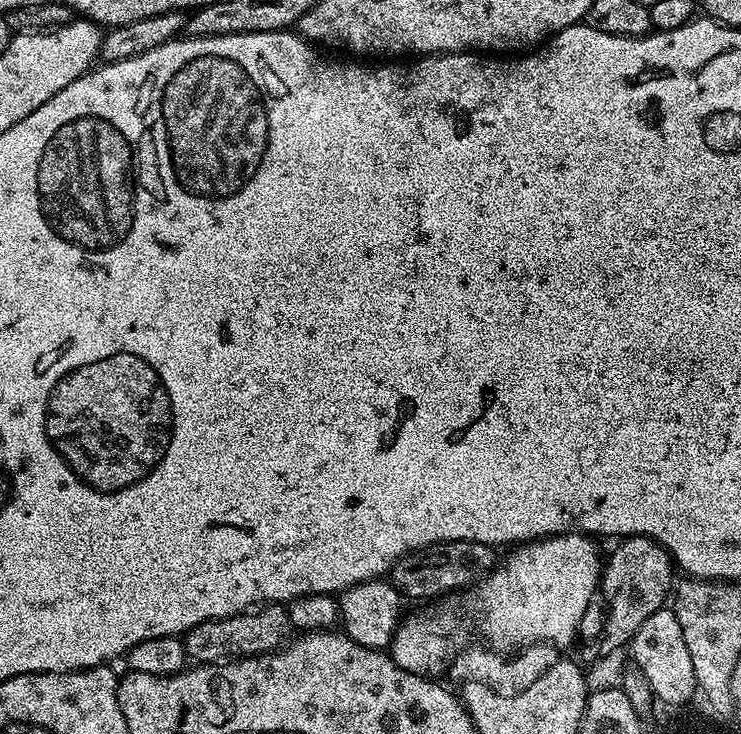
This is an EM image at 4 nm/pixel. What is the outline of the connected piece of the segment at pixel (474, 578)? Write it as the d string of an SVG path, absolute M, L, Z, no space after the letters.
M442 540L429 548L413 550L401 558L392 568L390 582L399 590L401 597L412 600L432 600L444 596L455 588L471 589L480 583L498 563L497 549L482 542L454 542Z

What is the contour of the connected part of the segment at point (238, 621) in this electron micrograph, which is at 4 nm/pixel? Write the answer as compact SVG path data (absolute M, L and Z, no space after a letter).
M277 602L242 612L238 616L202 622L186 633L183 642L184 649L188 651L189 661L196 664L218 664L233 658L264 656L267 652L277 651L293 635L293 632L287 607Z

